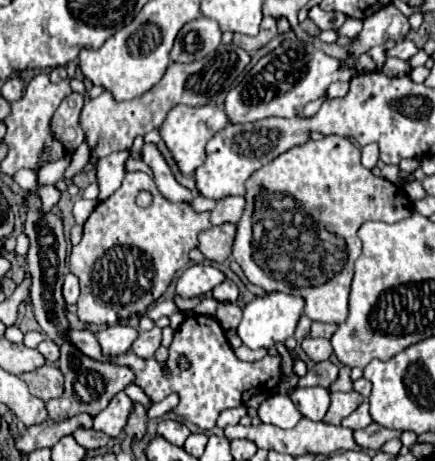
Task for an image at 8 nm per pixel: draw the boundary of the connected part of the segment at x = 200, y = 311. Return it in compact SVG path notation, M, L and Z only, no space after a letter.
M202 297L200 303L194 307L194 313L196 315L210 315L210 317L214 317L216 307L218 307L218 301L214 297Z

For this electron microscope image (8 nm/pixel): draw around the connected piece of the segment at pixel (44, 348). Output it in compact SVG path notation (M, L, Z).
M46 339L46 341L42 341L38 347L36 347L44 357L46 357L46 361L48 363L54 363L54 361L58 361L58 353L60 353L60 349L58 349L58 345L54 343L54 341L50 341L50 339Z

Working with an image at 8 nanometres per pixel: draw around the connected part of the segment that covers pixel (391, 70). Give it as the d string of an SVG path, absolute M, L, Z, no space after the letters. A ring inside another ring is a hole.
M390 57L384 61L380 73L388 75L388 77L400 77L400 75L408 75L412 71L410 63L408 61L402 61L402 59L396 59L396 57Z

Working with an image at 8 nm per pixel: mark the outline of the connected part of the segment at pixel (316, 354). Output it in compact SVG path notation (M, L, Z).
M306 337L302 341L302 351L312 359L312 361L326 361L332 355L332 345L328 339L312 339Z

